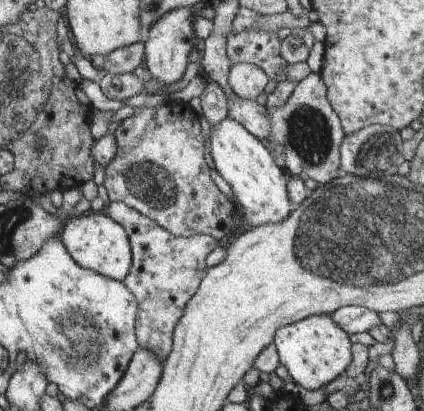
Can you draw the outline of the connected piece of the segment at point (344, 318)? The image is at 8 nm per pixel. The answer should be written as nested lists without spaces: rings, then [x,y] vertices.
[[[346,306],[337,309],[336,312],[330,314],[335,322],[346,333],[364,333],[374,327],[380,327],[382,321],[378,316],[378,311],[367,306]]]

